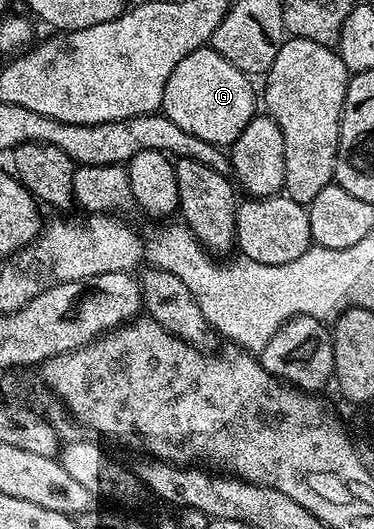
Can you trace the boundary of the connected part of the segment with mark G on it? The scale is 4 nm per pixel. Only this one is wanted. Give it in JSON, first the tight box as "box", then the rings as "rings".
{"box":[162,46,258,149],"rings":[[[205,46],[186,54],[186,58],[174,66],[166,81],[162,112],[174,122],[174,126],[182,126],[186,134],[194,134],[202,138],[202,142],[227,149],[257,115],[258,92],[252,89],[252,84],[253,81],[238,70],[238,66],[222,58],[222,54],[212,47]]]}

